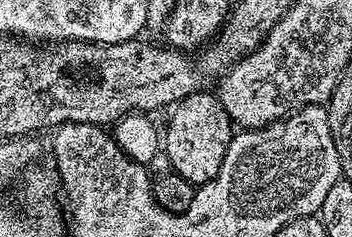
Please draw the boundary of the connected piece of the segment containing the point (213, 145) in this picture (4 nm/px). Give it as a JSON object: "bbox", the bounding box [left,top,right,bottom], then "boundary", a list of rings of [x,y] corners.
{"bbox":[163,92,235,187],"boundary":[[[198,92],[176,103],[172,107],[173,115],[169,123],[163,126],[163,154],[169,157],[173,165],[170,166],[172,173],[183,176],[183,180],[195,187],[219,176],[219,168],[223,168],[223,156],[227,156],[227,148],[235,133],[233,121],[223,108],[220,97],[216,93],[209,93]]]}

